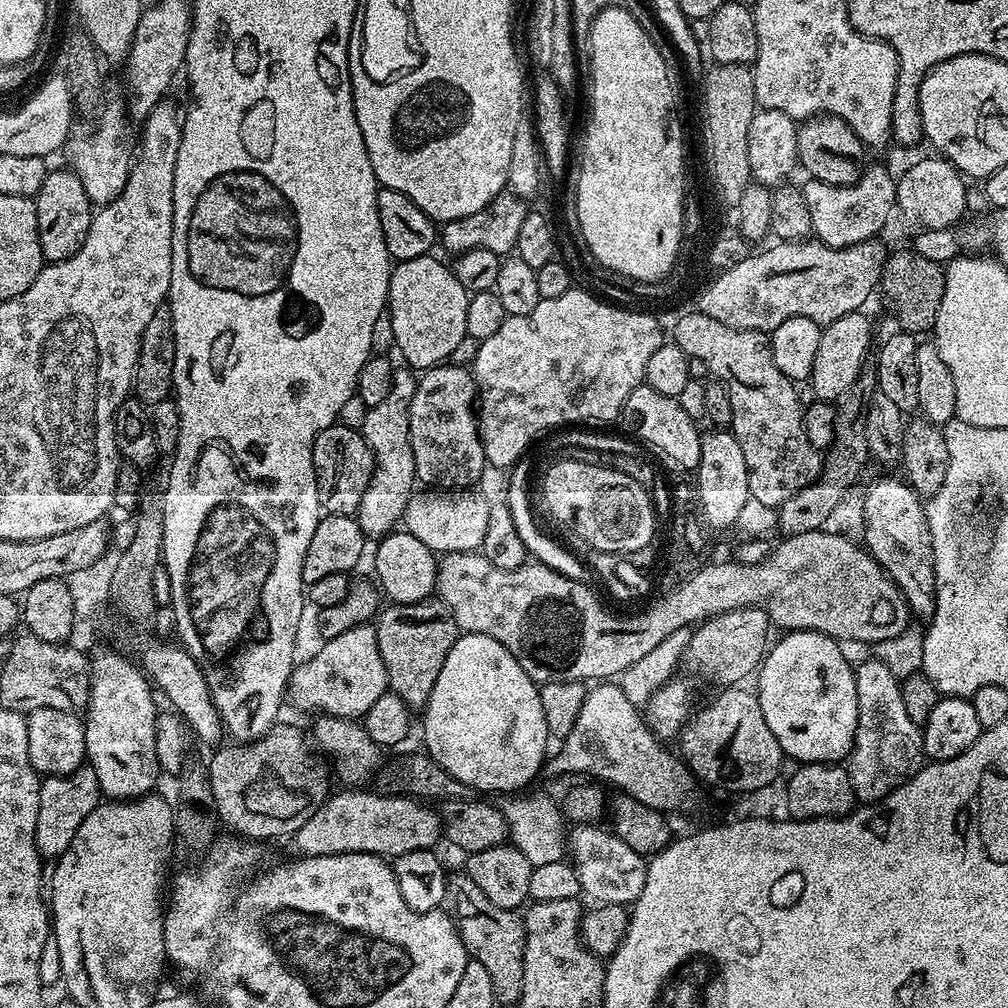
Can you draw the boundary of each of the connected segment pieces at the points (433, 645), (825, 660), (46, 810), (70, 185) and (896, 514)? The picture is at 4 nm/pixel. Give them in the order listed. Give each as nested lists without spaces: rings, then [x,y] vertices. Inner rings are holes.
[[[436,598],[417,604],[392,604],[384,610],[375,617],[374,627],[382,662],[386,662],[389,689],[398,694],[409,709],[423,709],[430,690],[434,690],[434,682],[438,682],[438,674],[442,674],[442,662],[446,662],[446,654],[450,654],[450,646],[454,646],[457,626],[448,608]]]
[[[789,631],[780,641],[767,649],[758,669],[758,695],[766,726],[778,738],[778,746],[785,757],[800,764],[840,764],[852,754],[858,730],[858,690],[853,661],[844,657],[841,645],[824,632]]]
[[[90,766],[75,768],[59,776],[49,776],[40,785],[40,805],[38,806],[38,822],[36,823],[36,845],[41,857],[58,858],[74,842],[74,834],[78,834],[78,826],[86,822],[86,818],[101,803],[100,783]]]
[[[67,167],[49,171],[42,186],[35,194],[36,213],[38,214],[38,238],[45,261],[68,260],[86,242],[90,222],[94,215],[94,205],[86,198],[86,190],[75,172]]]
[[[882,478],[867,492],[860,511],[864,544],[907,598],[909,613],[922,624],[931,623],[936,609],[936,571],[928,512],[923,499],[903,479]]]

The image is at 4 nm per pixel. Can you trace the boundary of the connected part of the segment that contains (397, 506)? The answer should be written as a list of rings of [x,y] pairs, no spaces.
[[[397,367],[392,374],[390,394],[365,414],[362,433],[375,456],[375,468],[355,517],[368,538],[387,536],[403,521],[406,502],[418,484],[414,450],[410,446],[410,402],[414,398],[417,377],[411,374],[407,367]]]

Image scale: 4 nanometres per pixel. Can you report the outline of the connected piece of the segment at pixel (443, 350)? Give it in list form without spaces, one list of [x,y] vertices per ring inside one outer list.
[[[435,255],[419,256],[409,260],[399,261],[392,269],[390,286],[388,287],[388,303],[386,315],[392,319],[394,326],[394,348],[404,355],[403,363],[413,369],[427,370],[438,364],[445,363],[456,352],[456,347],[466,340],[466,306],[468,305],[469,292],[464,289],[462,282],[458,282],[455,271],[448,268],[440,260],[435,260]]]

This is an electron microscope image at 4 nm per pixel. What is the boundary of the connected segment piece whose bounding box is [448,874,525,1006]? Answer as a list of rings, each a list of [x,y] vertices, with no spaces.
[[[460,874],[449,883],[449,901],[453,902],[452,916],[463,945],[471,959],[481,962],[493,983],[496,1004],[519,1005],[522,994],[522,975],[525,970],[525,926],[523,917],[513,909],[498,907],[466,874]]]

